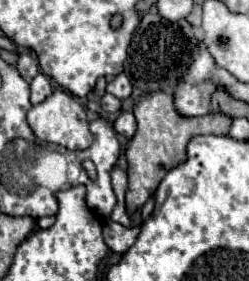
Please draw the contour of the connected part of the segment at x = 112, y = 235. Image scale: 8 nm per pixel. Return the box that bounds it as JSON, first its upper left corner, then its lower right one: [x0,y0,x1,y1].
[103,217,141,253]

